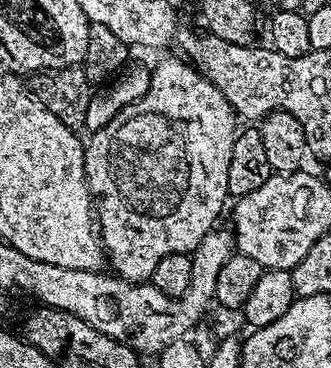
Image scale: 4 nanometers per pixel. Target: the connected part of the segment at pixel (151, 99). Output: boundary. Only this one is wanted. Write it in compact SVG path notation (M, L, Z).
M183 58L180 59L164 59L160 64L155 64L151 68L150 87L147 89L146 95L140 100L134 101L133 104L126 105L104 128L91 132L90 139L92 140L87 140L84 148L84 172L86 173L88 190L92 192L93 200L95 200L94 211L98 216L98 234L104 245L107 266L119 278L127 280L133 285L140 285L151 280L154 268L158 266L158 261L162 261L162 257L170 257L171 254L186 255L195 251L198 244L217 226L216 218L223 211L225 214L226 203L224 207L224 199L229 198L230 153L234 149L234 141L238 134L236 110L233 109L224 94L201 71L196 70L191 63Z

